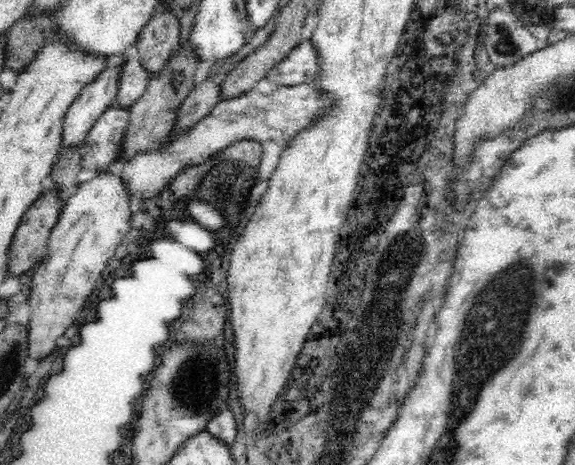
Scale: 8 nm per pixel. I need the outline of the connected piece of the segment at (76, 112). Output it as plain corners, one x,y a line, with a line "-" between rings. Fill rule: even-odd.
124,54
111,55
107,68
99,72
93,81
81,89
81,94
77,96
65,115
61,149
81,144
103,111
115,105
114,100
119,90
121,72
123,72
125,62
127,59

